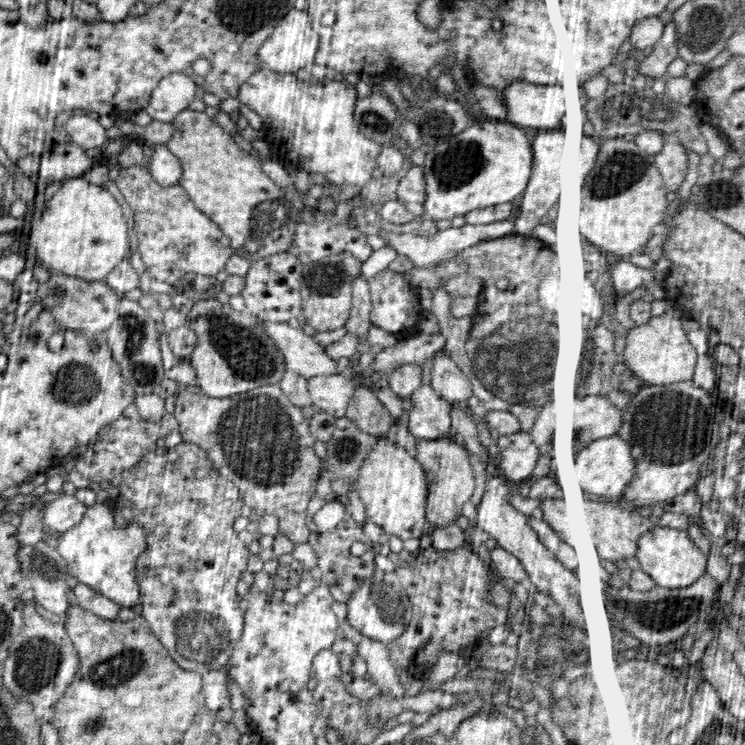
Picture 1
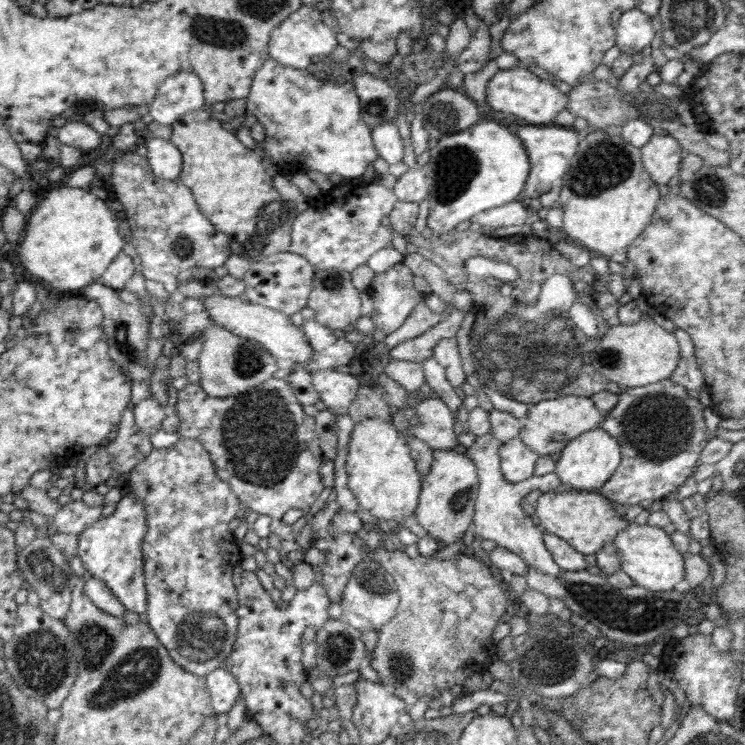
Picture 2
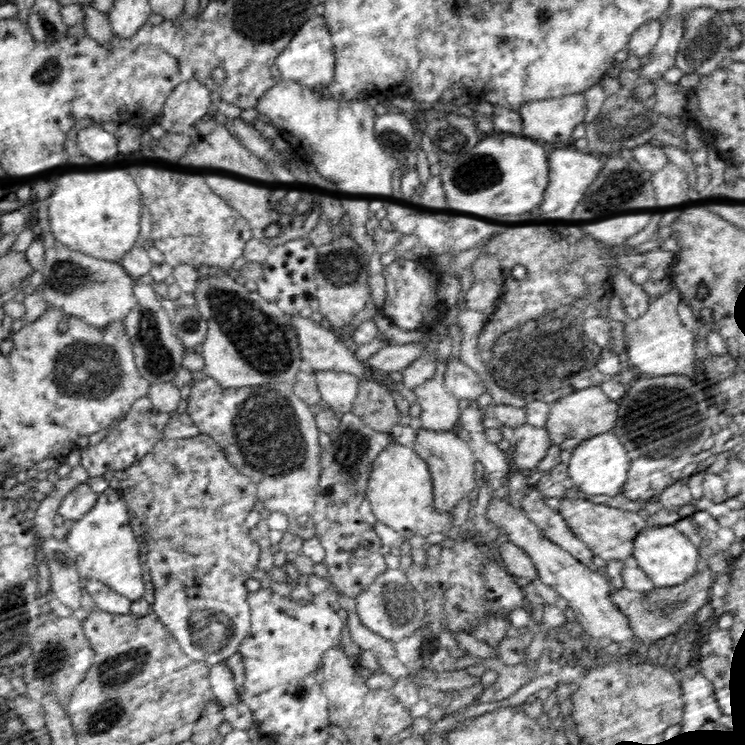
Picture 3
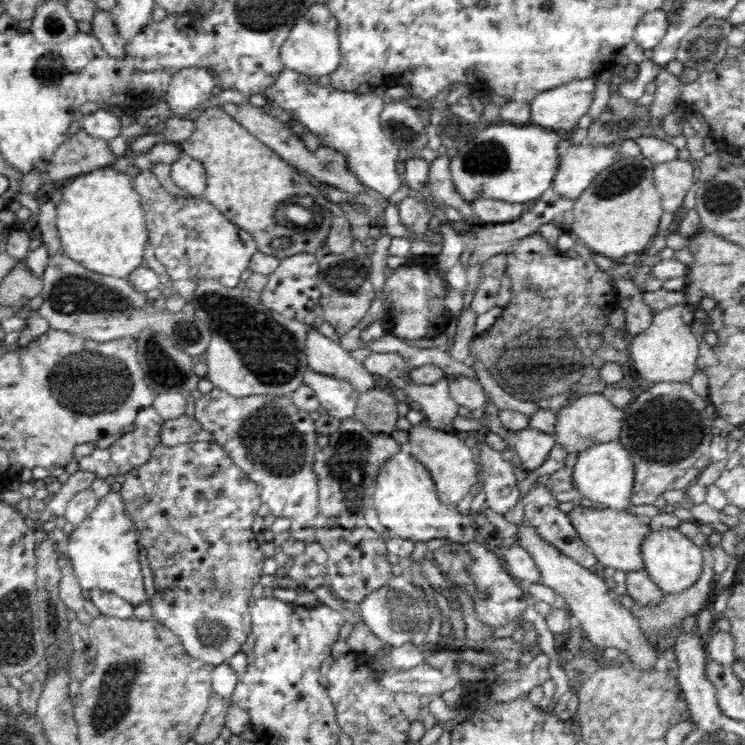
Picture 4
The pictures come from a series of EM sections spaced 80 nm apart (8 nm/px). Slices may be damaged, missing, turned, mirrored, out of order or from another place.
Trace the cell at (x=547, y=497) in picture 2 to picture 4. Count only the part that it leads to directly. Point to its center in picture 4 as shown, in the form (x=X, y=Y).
(x=616, y=538)

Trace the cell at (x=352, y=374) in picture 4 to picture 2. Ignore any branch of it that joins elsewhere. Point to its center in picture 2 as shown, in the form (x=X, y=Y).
(x=275, y=331)

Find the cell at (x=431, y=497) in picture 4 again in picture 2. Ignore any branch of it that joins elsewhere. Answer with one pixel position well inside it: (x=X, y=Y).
(x=383, y=478)

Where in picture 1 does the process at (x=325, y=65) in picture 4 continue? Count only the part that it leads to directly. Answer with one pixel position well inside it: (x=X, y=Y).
(x=293, y=46)

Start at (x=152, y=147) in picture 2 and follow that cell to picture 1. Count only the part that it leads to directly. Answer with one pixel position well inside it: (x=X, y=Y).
(x=166, y=169)

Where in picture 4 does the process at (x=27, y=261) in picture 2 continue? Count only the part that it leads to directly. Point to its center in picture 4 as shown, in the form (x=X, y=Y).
(x=100, y=222)

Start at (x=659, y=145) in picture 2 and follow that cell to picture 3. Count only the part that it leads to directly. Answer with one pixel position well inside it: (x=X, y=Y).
(x=670, y=185)

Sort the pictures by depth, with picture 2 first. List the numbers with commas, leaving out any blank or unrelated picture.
2, 1, 3, 4

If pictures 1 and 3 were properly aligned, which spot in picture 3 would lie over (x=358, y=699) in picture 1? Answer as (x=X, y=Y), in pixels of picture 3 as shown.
(x=364, y=695)

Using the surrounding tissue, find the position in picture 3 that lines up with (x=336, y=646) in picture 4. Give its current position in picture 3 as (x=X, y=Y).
(x=336, y=642)

